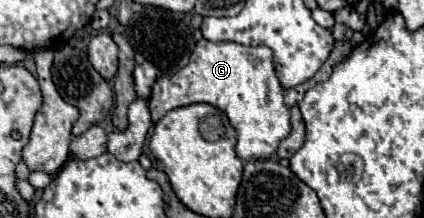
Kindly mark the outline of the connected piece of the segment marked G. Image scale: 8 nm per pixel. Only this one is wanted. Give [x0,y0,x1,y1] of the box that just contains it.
[147,40,291,160]

